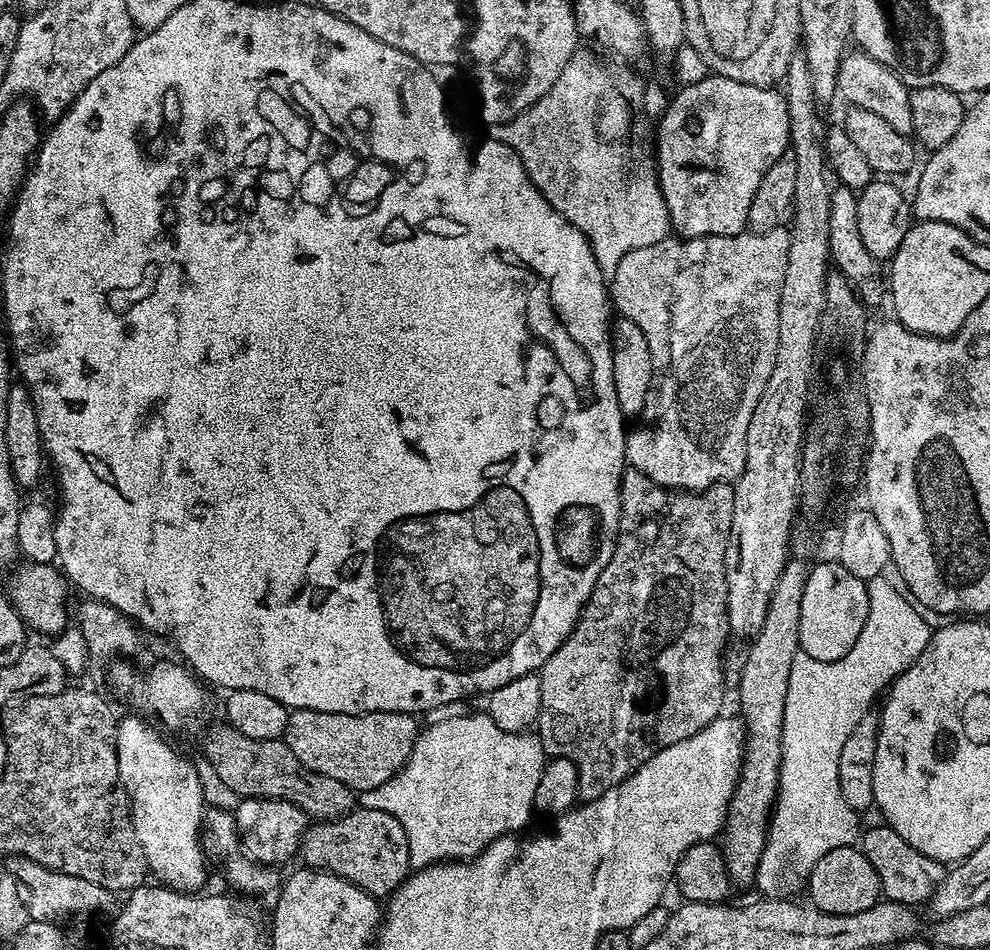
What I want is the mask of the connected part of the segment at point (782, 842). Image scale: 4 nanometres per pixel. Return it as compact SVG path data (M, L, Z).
M883 575L867 581L870 614L866 618L866 626L862 626L862 634L858 634L858 642L854 642L847 654L834 662L818 662L810 658L810 654L801 651L794 658L794 666L790 666L790 686L786 686L786 714L782 718L780 785L776 791L776 807L770 817L766 846L758 862L755 882L755 887L760 888L761 897L795 897L795 892L805 887L814 862L818 862L822 854L830 854L830 850L842 846L853 846L861 835L861 817L853 808L846 806L846 798L842 798L842 790L838 786L838 758L842 758L842 746L846 738L854 734L854 726L862 722L865 714L873 711L872 703L876 695L878 700L893 680L914 666L914 662L918 662L918 654L926 650L934 631L933 625L928 625L929 617L888 579L887 575Z

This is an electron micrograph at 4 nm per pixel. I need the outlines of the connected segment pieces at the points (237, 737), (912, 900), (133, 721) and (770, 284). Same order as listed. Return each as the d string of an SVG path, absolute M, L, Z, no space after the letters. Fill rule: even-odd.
M221 722L216 724L208 733L204 736L204 756L208 759L207 763L214 770L215 774L218 774L218 778L230 786L230 789L239 798L247 798L249 800L285 800L290 802L294 806L298 806L304 813L308 815L313 821L319 822L321 820L337 820L340 816L345 816L347 812L351 812L353 808L357 807L358 796L352 789L347 788L342 782L337 782L334 778L326 778L326 774L318 774L314 770L310 770L306 766L302 766L302 762L298 762L298 758L294 758L294 750L290 750L290 746L284 744L283 739L276 740L259 740L258 738L247 737L246 734L239 733L238 730L231 727L227 722Z
M878 824L870 829L867 827L863 831L860 849L878 873L883 897L899 904L907 904L909 907L929 903L947 874L945 865L919 853L914 846L903 841L896 830L885 824Z
M121 715L116 726L118 774L132 804L134 834L138 834L142 854L146 854L149 873L161 885L176 892L196 894L203 889L200 887L204 884L206 867L200 842L206 805L199 771L168 745L147 719L144 720Z
M787 227L769 232L745 230L736 236L690 236L654 242L654 246L630 250L630 254L618 262L618 270L611 272L610 303L623 319L634 322L634 326L646 334L652 359L652 388L648 391L646 406L639 421L640 428L627 433L627 463L662 487L698 493L721 482L735 482L742 474L746 466L746 430L750 430L754 406L758 406L758 398L762 398L762 390L766 390L766 382L770 382L770 374L774 374L774 362L778 354L778 302L782 298L782 282L786 282L786 257L789 254L790 231Z

